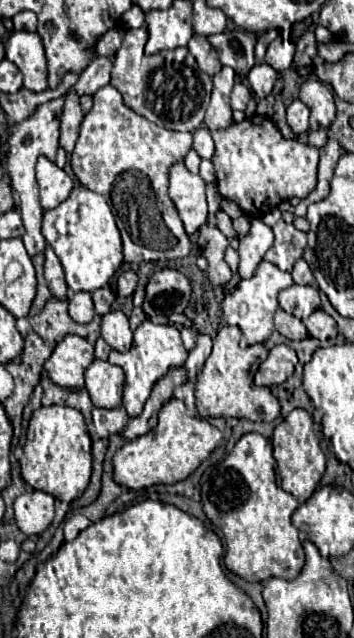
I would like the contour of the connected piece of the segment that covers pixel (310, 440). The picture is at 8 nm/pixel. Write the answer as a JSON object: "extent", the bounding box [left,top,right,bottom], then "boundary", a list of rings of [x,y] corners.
{"extent":[271,409,325,503],"boundary":[[[293,409],[273,431],[271,437],[271,445],[273,445],[273,457],[277,461],[279,467],[279,475],[281,475],[281,487],[295,495],[299,503],[305,503],[311,493],[315,491],[321,475],[325,473],[325,455],[319,447],[319,439],[313,431],[313,419],[305,409]]]}

